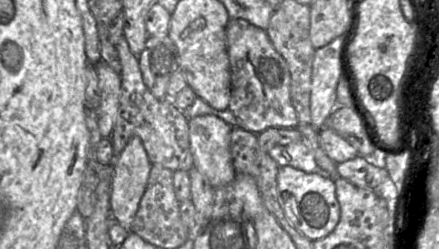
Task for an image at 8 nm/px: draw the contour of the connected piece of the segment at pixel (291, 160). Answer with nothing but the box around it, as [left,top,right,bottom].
[268,141,332,179]

